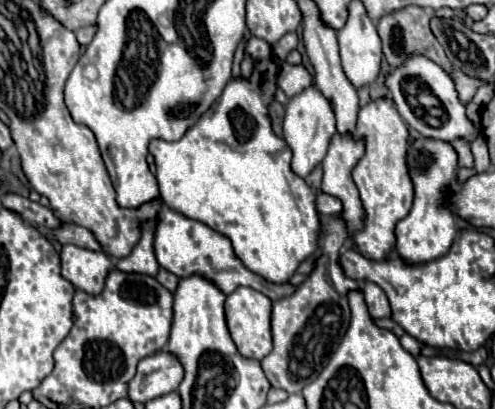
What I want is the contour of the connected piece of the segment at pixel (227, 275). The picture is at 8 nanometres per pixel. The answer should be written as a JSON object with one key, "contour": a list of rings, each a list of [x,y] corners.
{"contour":[[[163,205],[161,211],[159,211],[159,215],[157,215],[155,235],[153,235],[153,249],[155,249],[157,261],[159,261],[159,265],[163,269],[171,271],[179,279],[185,279],[185,277],[191,277],[191,275],[201,275],[203,279],[215,283],[225,295],[229,295],[231,291],[235,291],[239,285],[247,285],[247,287],[253,287],[253,289],[261,291],[271,301],[279,301],[279,299],[283,299],[287,295],[293,295],[295,289],[297,289],[291,283],[281,283],[281,285],[267,283],[263,277],[259,277],[253,271],[249,271],[235,257],[231,241],[225,235],[221,235],[219,231],[207,227],[201,221],[187,219],[185,215],[169,209],[167,205]]]}

